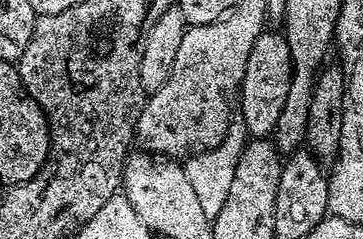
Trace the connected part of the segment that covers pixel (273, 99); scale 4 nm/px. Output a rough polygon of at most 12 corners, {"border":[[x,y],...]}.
{"border":[[266,29],[238,88],[243,128],[267,139],[292,91],[288,42]]}

